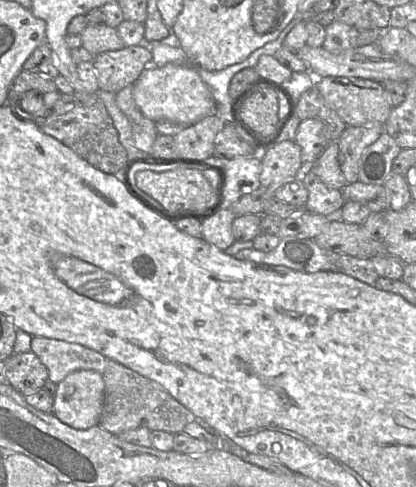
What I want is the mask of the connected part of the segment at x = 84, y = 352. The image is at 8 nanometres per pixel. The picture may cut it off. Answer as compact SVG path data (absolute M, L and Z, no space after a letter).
M38 336L32 337L31 352L45 365L49 380L55 384L77 370L93 370L103 374L108 360L85 346Z

